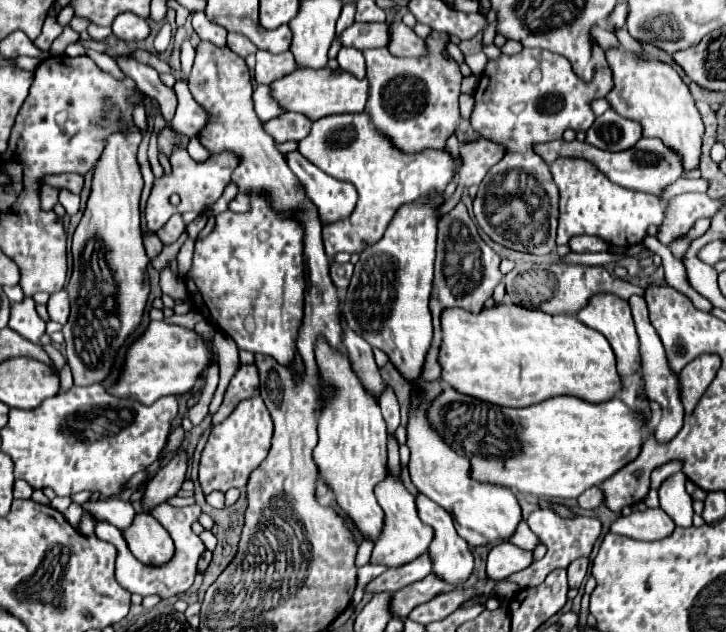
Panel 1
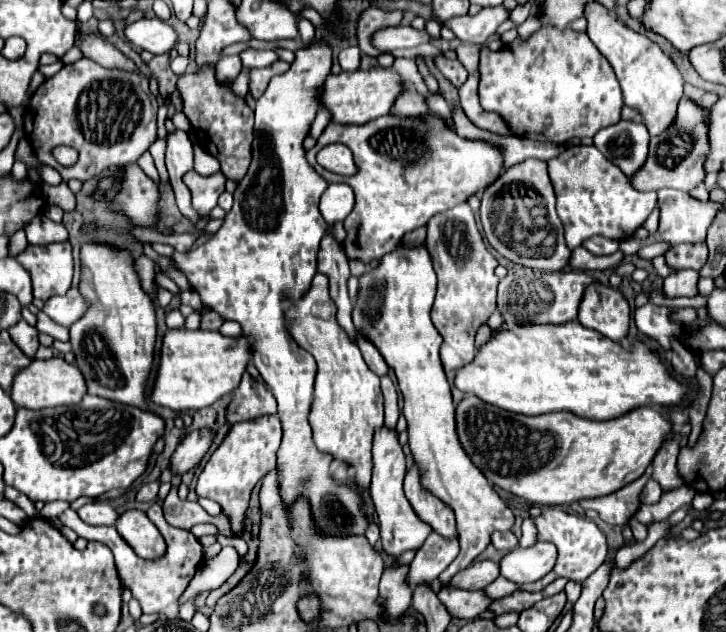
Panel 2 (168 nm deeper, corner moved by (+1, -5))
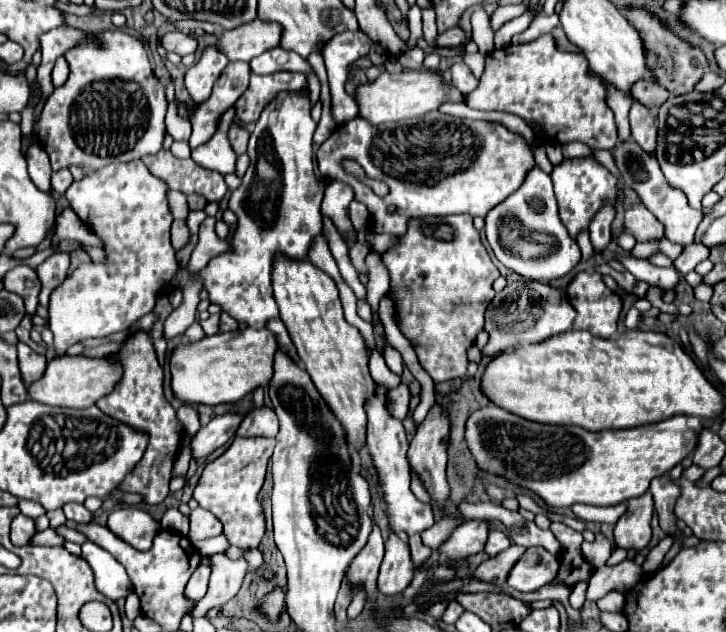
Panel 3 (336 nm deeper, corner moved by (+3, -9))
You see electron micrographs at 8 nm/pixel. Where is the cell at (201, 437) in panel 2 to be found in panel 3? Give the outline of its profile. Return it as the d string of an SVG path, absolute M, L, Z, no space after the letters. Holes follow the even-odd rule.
M224 413L214 417L206 427L202 427L192 439L192 455L208 457L214 449L222 447L228 439L234 437L238 425L242 423L240 413Z

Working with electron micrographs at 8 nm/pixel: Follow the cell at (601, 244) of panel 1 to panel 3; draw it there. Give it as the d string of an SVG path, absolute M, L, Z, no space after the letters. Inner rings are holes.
M610 203L602 205L602 209L594 215L594 221L590 221L590 241L592 241L592 247L596 251L602 251L608 243L610 243L610 225L614 221L614 207Z

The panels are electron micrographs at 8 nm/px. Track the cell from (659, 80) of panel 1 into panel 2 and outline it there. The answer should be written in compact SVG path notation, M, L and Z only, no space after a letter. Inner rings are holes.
M600 3L588 5L586 9L586 21L588 21L588 37L592 43L600 49L600 53L608 59L612 65L620 87L624 105L638 111L640 121L646 125L648 133L652 137L664 133L672 121L676 121L676 109L682 99L684 81L676 65L670 57L662 53L662 49L652 43L646 35L640 35L628 27L624 27L612 13L608 13Z

